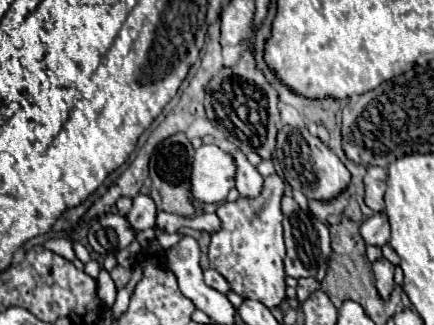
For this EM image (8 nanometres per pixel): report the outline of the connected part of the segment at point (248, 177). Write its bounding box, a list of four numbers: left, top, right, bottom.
[232,151,262,199]

